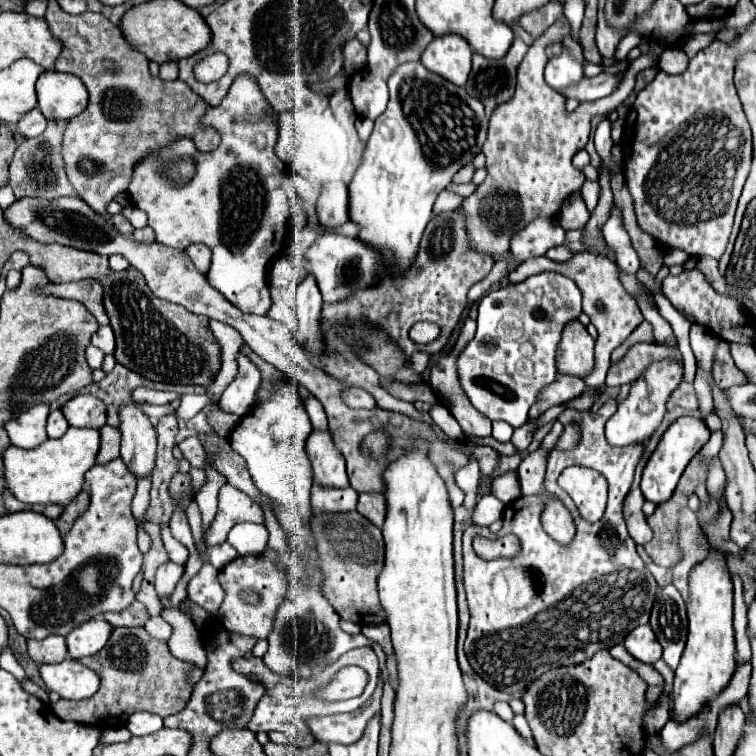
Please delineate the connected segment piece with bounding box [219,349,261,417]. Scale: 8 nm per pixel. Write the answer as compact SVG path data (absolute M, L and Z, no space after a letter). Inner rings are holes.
M241 349L237 353L237 365L239 365L237 377L225 389L219 405L227 413L243 417L255 405L255 393L261 385L261 371L255 367L255 363L251 363L251 359L245 353L241 353Z

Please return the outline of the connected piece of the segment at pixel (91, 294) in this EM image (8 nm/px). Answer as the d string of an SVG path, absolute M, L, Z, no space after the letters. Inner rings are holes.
M75 281L75 283L47 283L43 293L63 299L75 299L87 307L87 311L97 319L99 325L109 325L109 317L103 309L103 287L99 281Z

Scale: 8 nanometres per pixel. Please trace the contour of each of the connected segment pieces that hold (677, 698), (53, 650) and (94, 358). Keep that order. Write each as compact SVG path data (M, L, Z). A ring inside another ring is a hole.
M701 529L701 533L703 533L703 537L705 537L705 541L707 541L707 549L709 549L709 555L701 561L701 563L697 563L691 571L689 571L689 601L687 601L687 617L689 617L689 633L687 633L687 645L685 645L685 653L683 653L683 657L681 657L681 663L679 663L679 667L675 669L675 683L673 683L673 721L687 721L687 719L691 719L691 717L695 717L697 713L699 713L699 709L705 705L705 703L709 703L711 699L715 699L725 687L727 687L727 683L729 683L729 679L733 677L733 673L735 673L735 635L733 635L733 581L731 581L731 573L729 573L729 569L727 569L727 553L725 551L721 551L721 549L717 549L711 541L709 541L709 535Z
M51 635L43 641L37 639L29 639L27 643L27 653L29 657L43 665L43 663L59 663L63 659L67 659L67 645L65 645L65 637L61 635Z
M91 345L91 347L87 349L87 355L85 355L85 357L87 357L87 363L89 363L91 369L99 369L101 363L103 363L103 357L105 357L105 355L103 355L97 347Z

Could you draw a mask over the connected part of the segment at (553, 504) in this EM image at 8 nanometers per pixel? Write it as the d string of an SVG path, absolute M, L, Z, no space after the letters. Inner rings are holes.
M557 499L547 501L541 523L543 523L545 531L551 533L551 537L555 541L559 541L559 543L569 543L573 539L573 535L575 535L575 525L571 521L571 515L563 507L563 503L557 501Z

